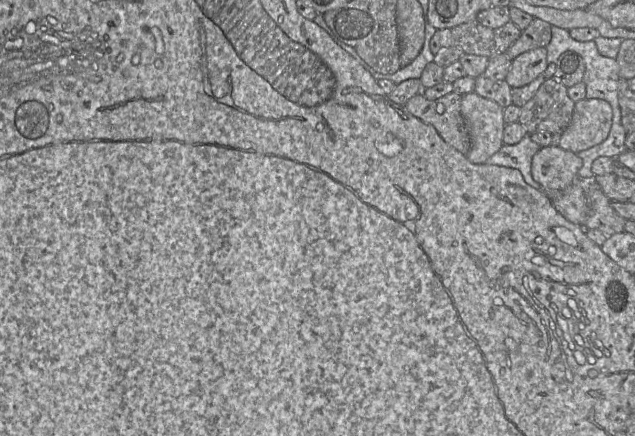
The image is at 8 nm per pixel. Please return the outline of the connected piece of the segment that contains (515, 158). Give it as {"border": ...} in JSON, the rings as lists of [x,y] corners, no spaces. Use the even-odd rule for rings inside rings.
{"border":[[[527,134],[517,144],[503,144],[500,150],[487,160],[486,164],[519,170],[524,181],[540,191],[540,184],[533,179],[531,173],[532,158],[540,149],[540,145],[532,141]]]}

